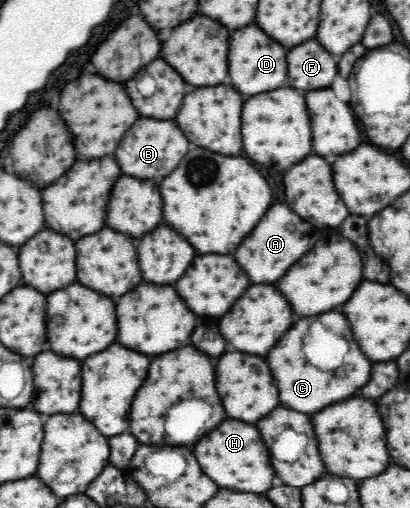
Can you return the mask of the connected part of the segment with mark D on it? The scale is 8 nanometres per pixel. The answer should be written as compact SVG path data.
M246 25L244 29L234 31L230 39L230 75L234 87L246 95L278 89L288 77L288 51L260 27Z

